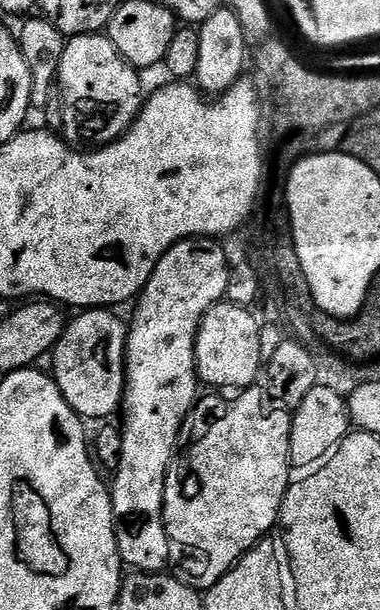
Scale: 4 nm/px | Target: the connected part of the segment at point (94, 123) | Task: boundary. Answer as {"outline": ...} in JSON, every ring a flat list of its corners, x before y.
{"outline":[[102,32,82,33,70,38,65,47,65,55,61,55,61,67,57,78,57,86,63,96,64,125,61,130,62,140,72,147,102,147,116,141,120,135,130,129,135,122,145,100,143,81,140,70,129,64,117,51,111,38]]}

